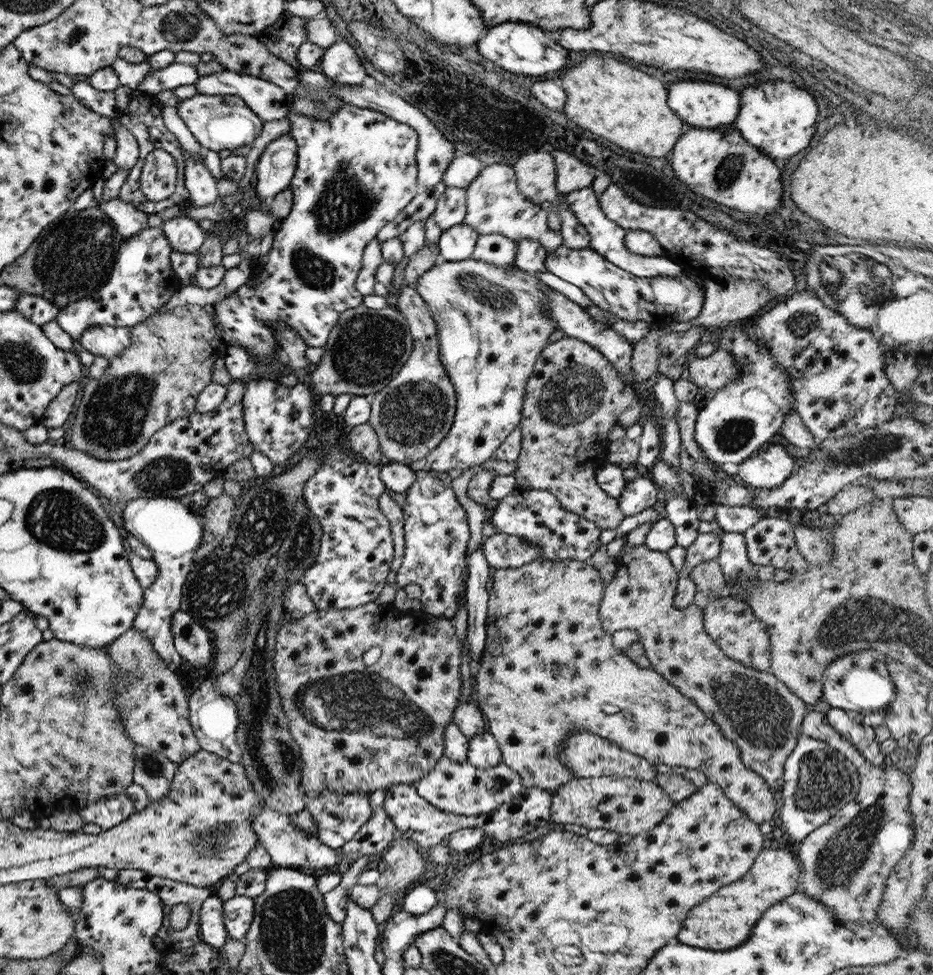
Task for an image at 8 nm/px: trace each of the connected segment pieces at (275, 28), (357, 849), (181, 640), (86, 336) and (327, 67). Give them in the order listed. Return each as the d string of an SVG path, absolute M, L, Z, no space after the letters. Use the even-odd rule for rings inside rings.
M284 11L277 20L269 24L261 33L255 35L255 40L263 43L263 46L266 46L270 53L284 60L295 70L304 68L297 62L296 50L301 43L307 41L307 29L305 29L307 19L309 18L293 16Z
M384 789L374 790L368 794L370 817L358 831L345 842L339 850L346 858L357 860L361 856L380 855L386 845L393 841L393 820L386 815L382 802L385 798Z
M178 610L171 619L171 635L174 649L186 667L204 668L211 660L213 637L200 624L195 624L185 612Z
M121 326L89 327L78 336L76 347L86 350L93 357L103 357L111 361L115 356L121 354L129 343L128 328Z
M338 40L325 48L319 66L327 78L344 85L360 85L366 76L359 57L345 41Z

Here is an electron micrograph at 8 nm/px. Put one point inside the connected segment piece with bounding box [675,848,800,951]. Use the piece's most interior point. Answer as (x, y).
(721, 922)

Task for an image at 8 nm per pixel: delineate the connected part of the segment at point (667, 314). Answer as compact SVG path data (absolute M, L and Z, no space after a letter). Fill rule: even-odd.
M559 244L553 252L547 253L544 265L551 274L580 288L597 308L611 312L621 320L642 320L651 327L666 327L677 322L689 322L703 306L704 288L699 288L688 274L675 278L639 278L611 264L589 247L567 248Z

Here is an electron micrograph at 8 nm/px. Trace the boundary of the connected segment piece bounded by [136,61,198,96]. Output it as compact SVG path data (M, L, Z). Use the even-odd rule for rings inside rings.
M173 61L159 70L147 71L136 88L141 94L156 96L158 92L173 90L177 86L194 84L198 79L196 68Z

